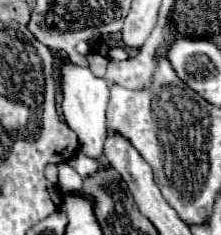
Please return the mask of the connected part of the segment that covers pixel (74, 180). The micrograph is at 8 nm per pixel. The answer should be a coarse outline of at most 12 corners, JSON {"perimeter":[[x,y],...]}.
{"perimeter":[[59,163],[59,187],[79,191],[83,179],[69,163]]}

